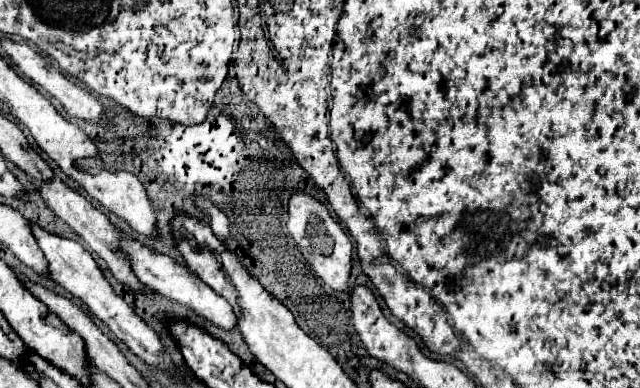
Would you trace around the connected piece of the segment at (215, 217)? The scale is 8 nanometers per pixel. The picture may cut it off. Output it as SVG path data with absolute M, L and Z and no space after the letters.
M197 198L197 206L203 208L205 214L209 216L213 232L215 232L219 238L227 238L227 236L229 236L229 220L227 220L227 216L225 216L217 206L213 206L211 202L207 202L207 200L203 200L203 198Z

